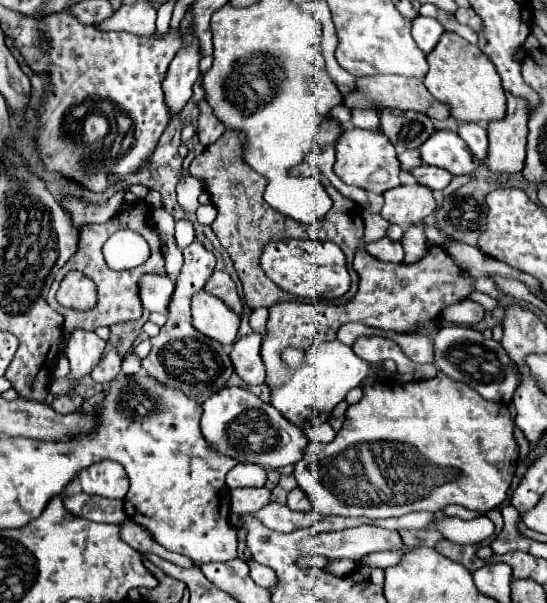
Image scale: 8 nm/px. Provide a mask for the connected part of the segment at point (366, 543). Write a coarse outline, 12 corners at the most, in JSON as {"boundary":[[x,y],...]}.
{"boundary":[[358,526],[302,540],[304,554],[360,560],[400,550],[396,530]]}

